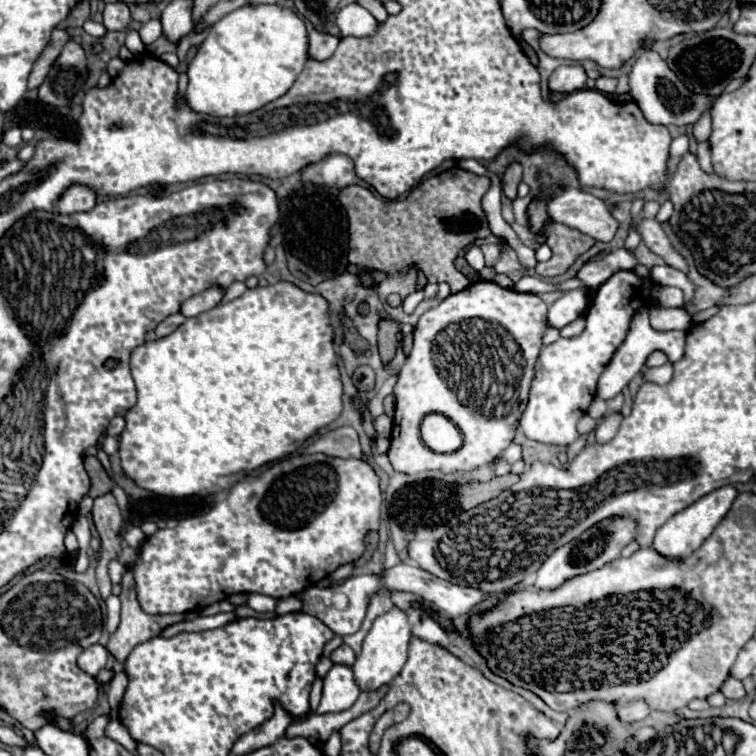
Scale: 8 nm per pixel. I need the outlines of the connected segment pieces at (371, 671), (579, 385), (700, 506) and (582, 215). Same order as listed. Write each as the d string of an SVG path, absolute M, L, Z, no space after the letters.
M393 607L391 611L383 613L375 623L371 625L365 641L363 641L363 651L357 655L357 661L353 663L353 673L359 689L377 689L385 683L391 683L391 679L403 669L407 661L407 651L409 651L409 641L411 641L411 623L405 611L399 607Z
M617 271L595 291L589 313L585 313L587 325L583 333L571 339L561 337L559 341L541 349L541 355L535 363L529 403L519 421L529 439L565 447L579 437L575 425L593 403L597 395L597 381L605 365L615 349L625 341L635 313L653 305L653 295L655 283L651 279L639 277L635 271Z
M725 485L717 491L701 497L699 501L695 501L687 509L675 513L665 525L661 525L657 529L651 547L655 551L659 551L659 555L663 555L663 557L669 557L669 559L675 559L675 561L685 559L687 555L691 555L693 551L697 551L703 545L707 535L711 535L711 531L719 525L719 519L723 519L723 515L727 515L727 511L731 509L731 503L735 501L735 495L737 495L735 487Z
M567 189L557 195L549 203L549 215L597 241L611 241L617 229L617 221L611 217L609 207L583 189Z

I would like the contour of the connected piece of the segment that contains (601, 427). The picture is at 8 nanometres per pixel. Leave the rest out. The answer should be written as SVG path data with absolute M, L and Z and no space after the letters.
M613 413L613 415L609 415L609 417L603 417L601 423L599 423L597 429L595 429L595 441L597 441L597 443L609 443L609 441L617 435L621 419L623 419L623 417L621 417L619 413Z

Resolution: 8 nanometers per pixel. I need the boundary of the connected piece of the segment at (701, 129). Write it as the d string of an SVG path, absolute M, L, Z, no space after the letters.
M705 113L705 115L693 125L693 139L695 139L697 143L701 143L701 141L707 141L709 135L711 135L711 117L709 117L709 113Z

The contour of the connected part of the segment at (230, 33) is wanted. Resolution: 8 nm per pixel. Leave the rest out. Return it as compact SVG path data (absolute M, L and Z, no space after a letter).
M245 5L219 19L197 57L189 63L185 101L195 113L231 117L249 115L283 97L307 63L305 23L279 5Z

